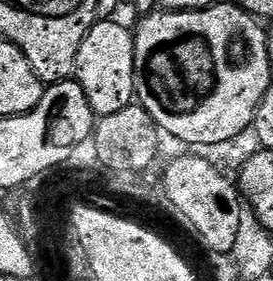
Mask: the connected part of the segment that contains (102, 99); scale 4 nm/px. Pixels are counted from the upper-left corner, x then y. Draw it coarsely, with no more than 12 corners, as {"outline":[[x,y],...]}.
{"outline":[[97,21],[75,78],[100,117],[136,95],[136,41]]}

